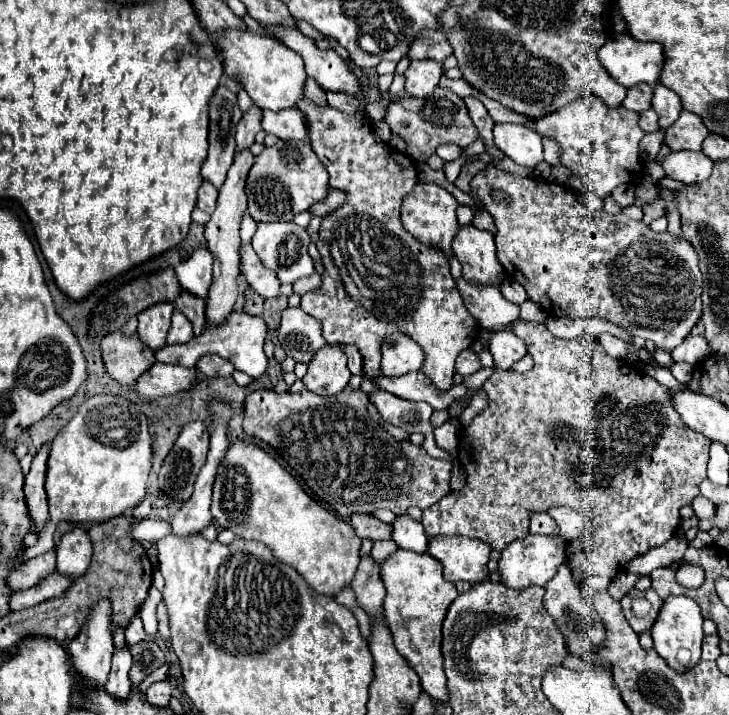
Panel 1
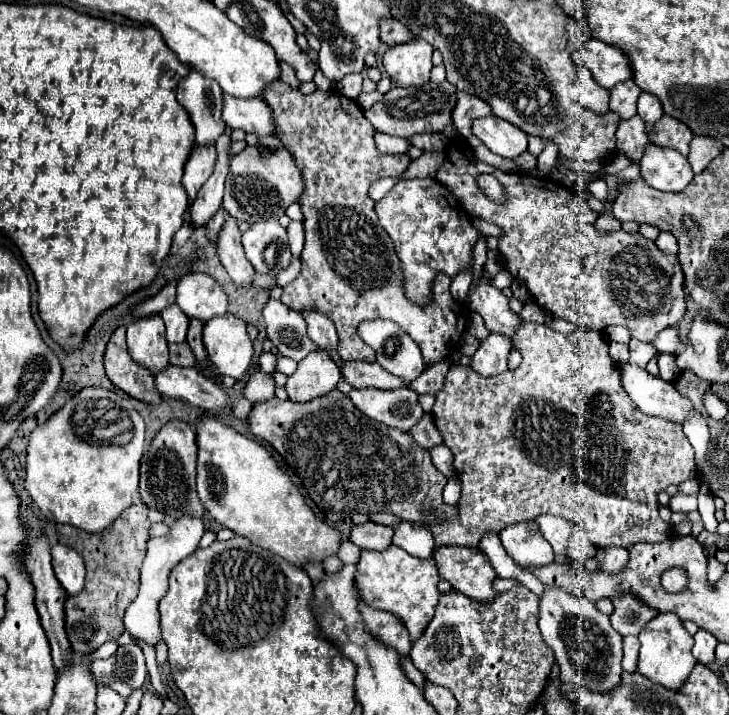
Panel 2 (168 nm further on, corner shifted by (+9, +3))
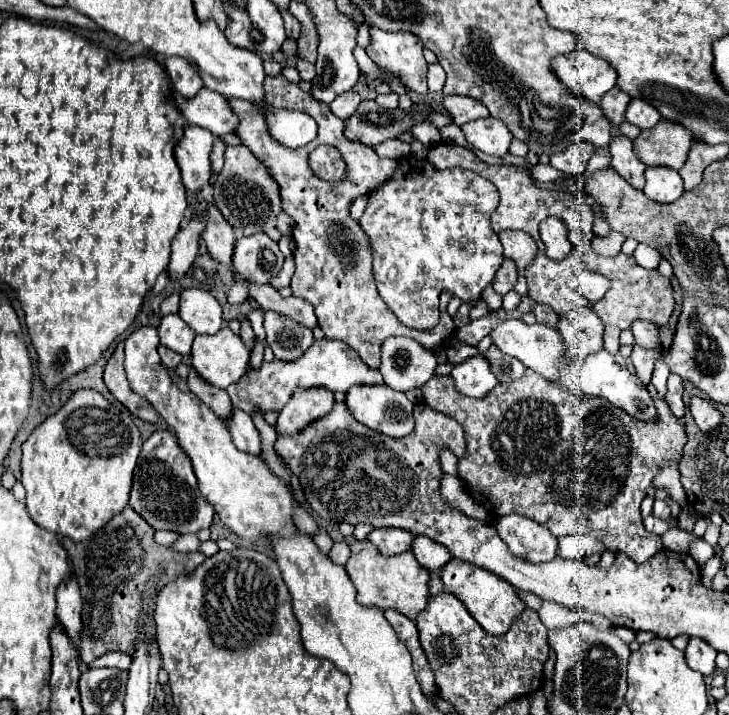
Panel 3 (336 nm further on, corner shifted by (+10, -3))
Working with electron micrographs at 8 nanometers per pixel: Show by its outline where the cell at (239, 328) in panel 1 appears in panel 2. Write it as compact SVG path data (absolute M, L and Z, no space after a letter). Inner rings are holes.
M227 312L205 322L203 344L211 364L221 376L241 380L247 374L253 358L253 342L241 318Z

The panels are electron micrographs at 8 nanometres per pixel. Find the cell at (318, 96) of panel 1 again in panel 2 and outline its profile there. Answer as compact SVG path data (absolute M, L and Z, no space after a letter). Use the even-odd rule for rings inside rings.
M281 64L281 80L287 84L287 86L291 86L291 88L299 88L299 80L297 80L297 76L295 76L295 70L291 70L287 64Z

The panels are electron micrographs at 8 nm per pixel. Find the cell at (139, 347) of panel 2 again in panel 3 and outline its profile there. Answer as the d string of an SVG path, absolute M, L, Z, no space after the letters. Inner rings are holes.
M138 328L126 338L124 344L124 368L130 388L148 400L150 406L174 430L178 446L192 462L200 492L214 506L220 522L238 538L252 542L258 538L270 538L270 534L290 536L294 532L294 498L290 490L278 476L270 472L262 458L240 452L234 446L228 428L218 422L218 418L214 418L214 412L190 392L186 380L180 378L174 370L162 366L158 356L158 330Z

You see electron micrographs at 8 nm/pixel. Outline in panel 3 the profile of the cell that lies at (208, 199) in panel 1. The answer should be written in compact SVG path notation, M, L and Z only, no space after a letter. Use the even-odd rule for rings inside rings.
M184 126L182 138L174 146L174 158L182 172L182 182L188 190L188 194L194 194L194 190L202 190L210 176L210 150L212 150L214 136L200 128L200 126Z

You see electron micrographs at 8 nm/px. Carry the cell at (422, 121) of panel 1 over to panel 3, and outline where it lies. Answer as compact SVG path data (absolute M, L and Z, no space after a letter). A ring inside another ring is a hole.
M362 100L358 110L346 120L344 134L348 140L358 140L366 146L376 146L402 132L410 132L414 122L424 120L424 114L412 106L412 116L398 110L382 110L374 100Z

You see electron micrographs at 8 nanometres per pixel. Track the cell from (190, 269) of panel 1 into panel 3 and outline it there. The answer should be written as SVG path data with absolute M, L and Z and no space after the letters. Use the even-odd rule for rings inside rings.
M184 290L178 314L196 334L216 334L224 324L218 300L204 290Z

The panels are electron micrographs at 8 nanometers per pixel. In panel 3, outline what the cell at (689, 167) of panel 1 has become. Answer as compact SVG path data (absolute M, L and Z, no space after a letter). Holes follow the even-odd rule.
M658 166L646 168L644 194L648 200L668 204L678 200L682 192L684 192L684 182L676 170L666 170Z

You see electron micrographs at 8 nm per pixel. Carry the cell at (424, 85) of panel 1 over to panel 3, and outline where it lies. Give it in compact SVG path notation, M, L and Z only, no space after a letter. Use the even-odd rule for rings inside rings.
M370 28L370 44L366 46L366 54L380 68L398 74L408 90L424 96L428 94L428 64L422 50L422 40L410 32L384 32L380 28Z

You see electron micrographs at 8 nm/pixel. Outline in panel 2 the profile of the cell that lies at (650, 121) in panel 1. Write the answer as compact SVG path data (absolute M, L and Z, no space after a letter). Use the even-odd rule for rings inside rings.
M639 116L619 122L617 130L617 150L625 152L633 162L639 162L643 156L643 148L649 142L645 132L645 122Z

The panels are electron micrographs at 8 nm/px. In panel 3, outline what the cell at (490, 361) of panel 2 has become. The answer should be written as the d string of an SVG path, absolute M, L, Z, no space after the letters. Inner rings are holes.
M480 354L468 358L462 364L456 364L450 376L454 376L456 390L472 398L484 398L498 384L496 376L490 370L490 364Z

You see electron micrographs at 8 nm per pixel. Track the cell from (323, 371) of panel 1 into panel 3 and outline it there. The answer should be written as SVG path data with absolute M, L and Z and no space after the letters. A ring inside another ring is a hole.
M300 390L282 408L274 430L278 436L296 436L308 424L326 416L334 406L334 396L330 390Z

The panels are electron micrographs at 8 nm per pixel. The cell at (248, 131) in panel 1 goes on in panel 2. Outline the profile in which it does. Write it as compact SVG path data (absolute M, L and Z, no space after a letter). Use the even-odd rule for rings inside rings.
M221 136L215 142L215 148L217 148L215 170L213 170L211 178L207 180L207 184L203 184L203 188L199 190L199 196L195 198L195 202L189 208L189 216L195 226L203 226L215 214L215 208L221 206L223 184L229 174L229 162L231 162L231 152L229 152L231 144L233 144L231 136Z

